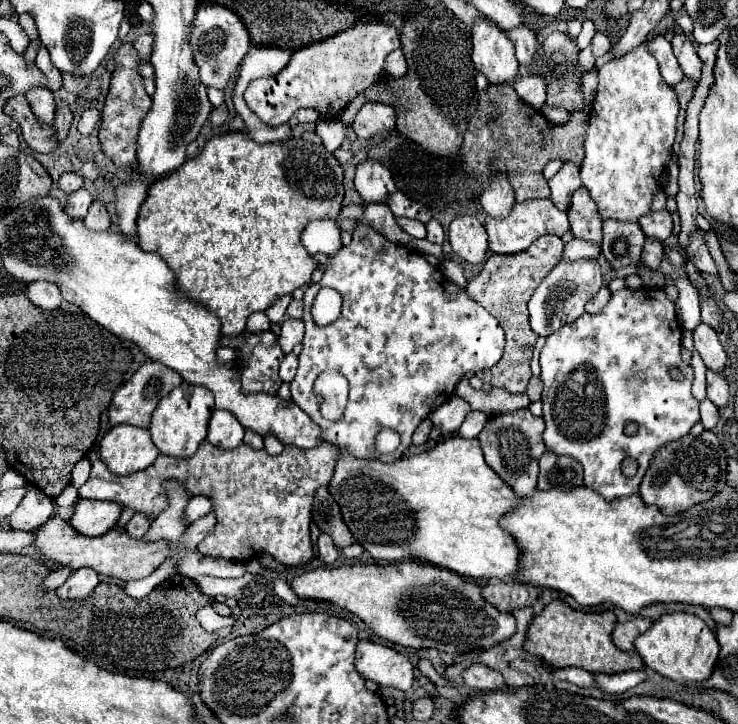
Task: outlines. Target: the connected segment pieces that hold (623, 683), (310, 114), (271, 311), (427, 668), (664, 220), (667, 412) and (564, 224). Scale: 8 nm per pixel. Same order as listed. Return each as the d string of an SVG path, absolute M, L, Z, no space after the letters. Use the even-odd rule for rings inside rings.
M628 670L628 672L620 672L620 674L596 674L596 682L598 688L602 688L608 694L622 694L628 688L644 682L648 678L646 670Z
M298 110L296 114L292 114L292 118L288 120L290 126L296 126L300 122L316 122L320 120L320 116L316 114L316 110Z
M282 296L276 304L272 304L272 306L266 310L266 316L270 318L270 322L280 324L280 322L284 320L284 312L286 312L286 308L288 308L290 300L292 300L292 296Z
M422 659L419 663L418 663L418 669L420 670L420 672L428 677L433 683L439 685L439 686L446 686L448 684L447 680L444 679L441 675L439 675L435 669L433 668L432 664L426 660L426 659Z
M660 210L660 212L650 212L644 218L640 218L640 228L644 230L646 236L656 238L660 242L664 242L670 234L672 234L672 216L668 210Z
M624 288L612 294L610 302L600 314L582 314L574 322L556 330L556 334L550 334L546 346L540 352L546 448L560 456L576 458L584 466L584 484L602 494L606 500L636 494L656 450L672 440L686 436L690 428L700 420L698 400L690 392L694 374L692 368L684 368L680 346L682 326L676 318L674 304L668 300L664 290ZM670 366L678 366L686 374L686 380L674 380L668 374ZM626 422L636 422L638 432L632 436L624 434ZM626 458L638 462L638 472L632 478L622 474L622 462Z
M550 198L524 200L524 202L518 202L514 206L514 210L510 212L510 216L506 216L506 218L488 216L484 226L488 232L488 248L494 254L516 254L516 252L526 250L536 238L540 238L544 234L562 236L564 232L568 232L568 216L566 216L566 212L558 210Z

